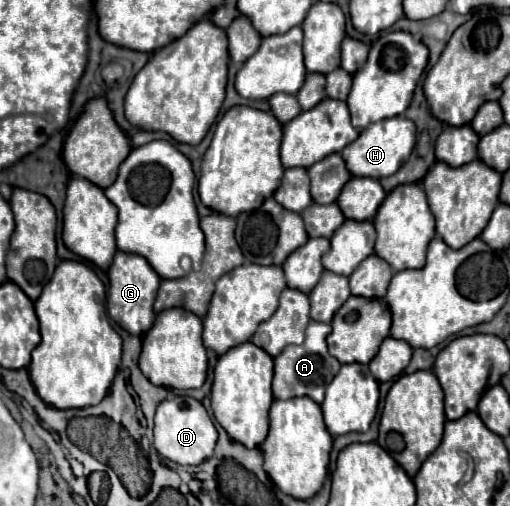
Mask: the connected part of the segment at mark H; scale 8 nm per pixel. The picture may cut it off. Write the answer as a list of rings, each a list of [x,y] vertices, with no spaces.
[[[393,116],[367,126],[355,142],[347,144],[347,148],[341,150],[341,156],[353,176],[383,178],[395,174],[401,168],[401,164],[409,158],[413,146],[415,146],[415,124],[405,116]]]

